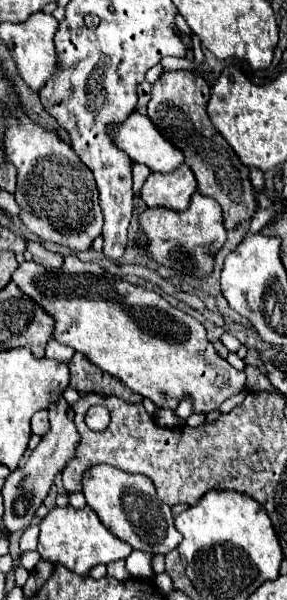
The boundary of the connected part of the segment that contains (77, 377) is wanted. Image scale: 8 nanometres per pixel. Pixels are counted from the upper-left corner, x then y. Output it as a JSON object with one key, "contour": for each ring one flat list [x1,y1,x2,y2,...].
{"contour":[[78,352,68,362,70,368,70,388,80,394,98,394,98,396,116,396,124,402,142,402,142,396,126,388,120,380,102,372,94,364,90,364]]}

